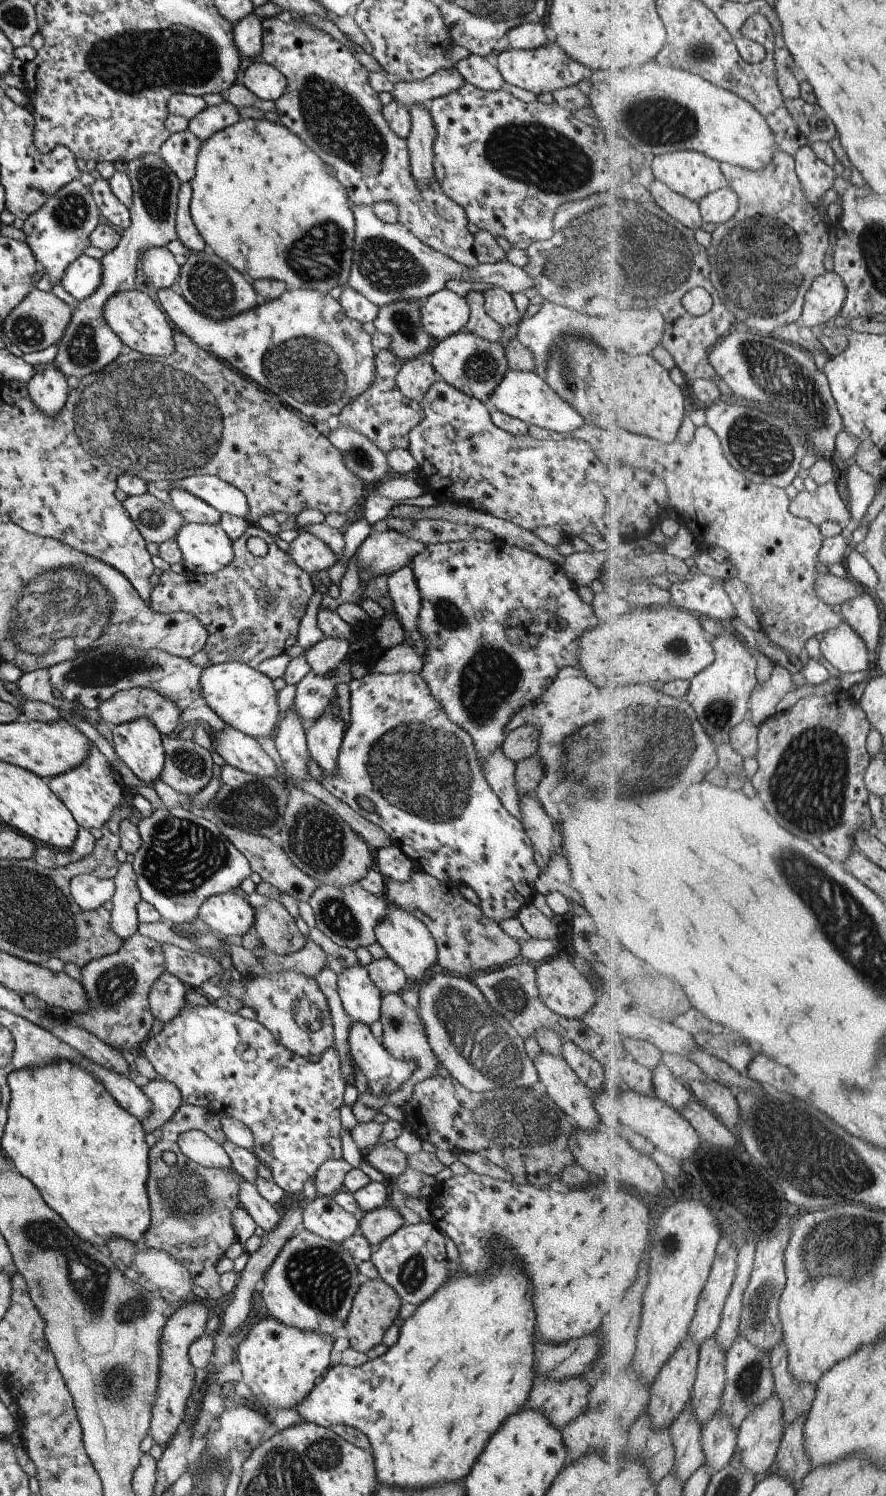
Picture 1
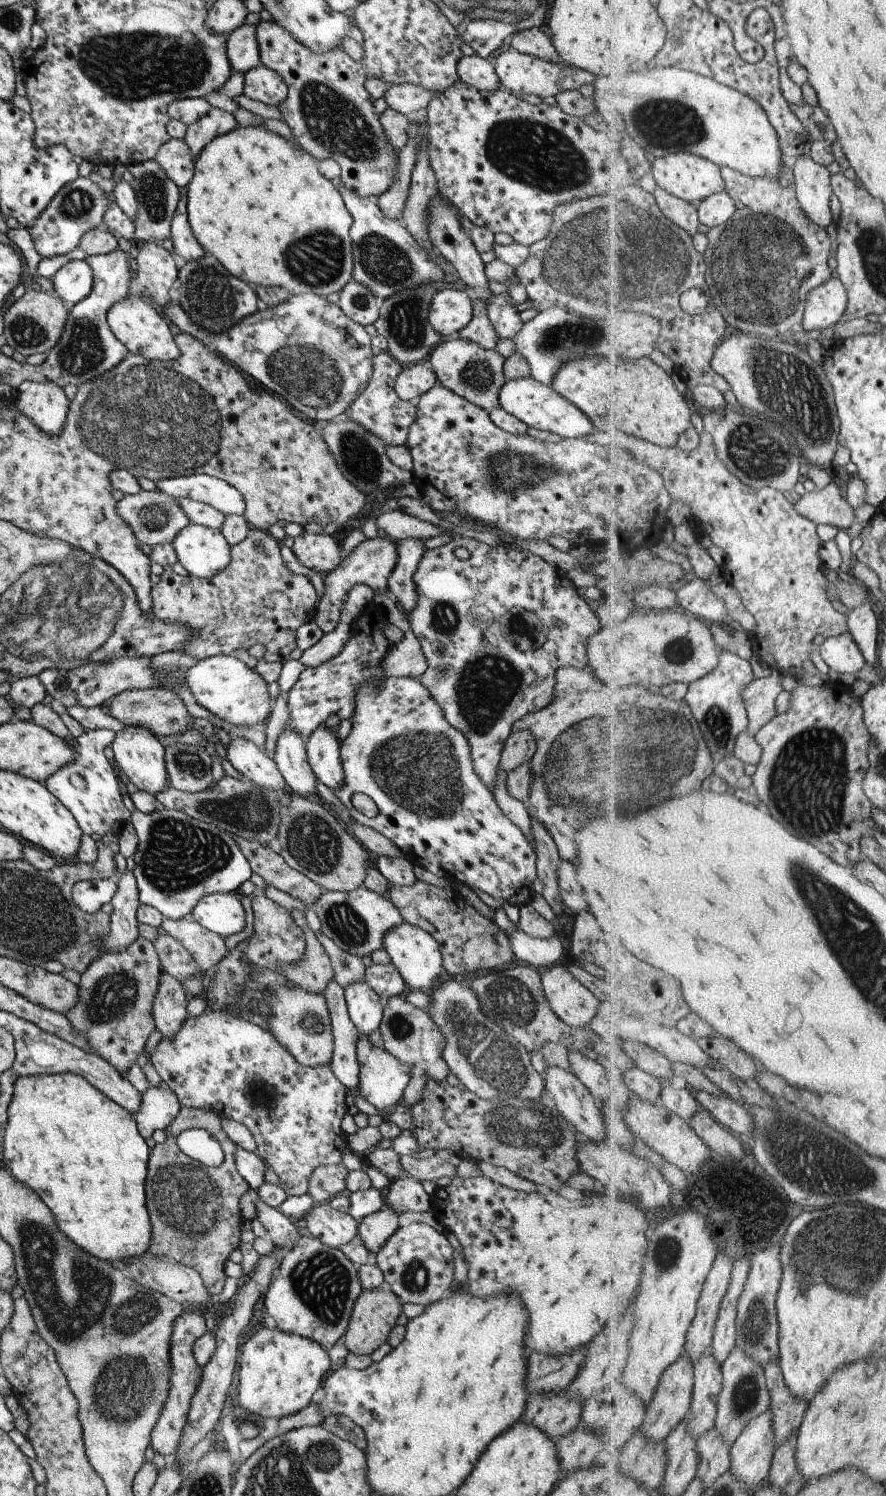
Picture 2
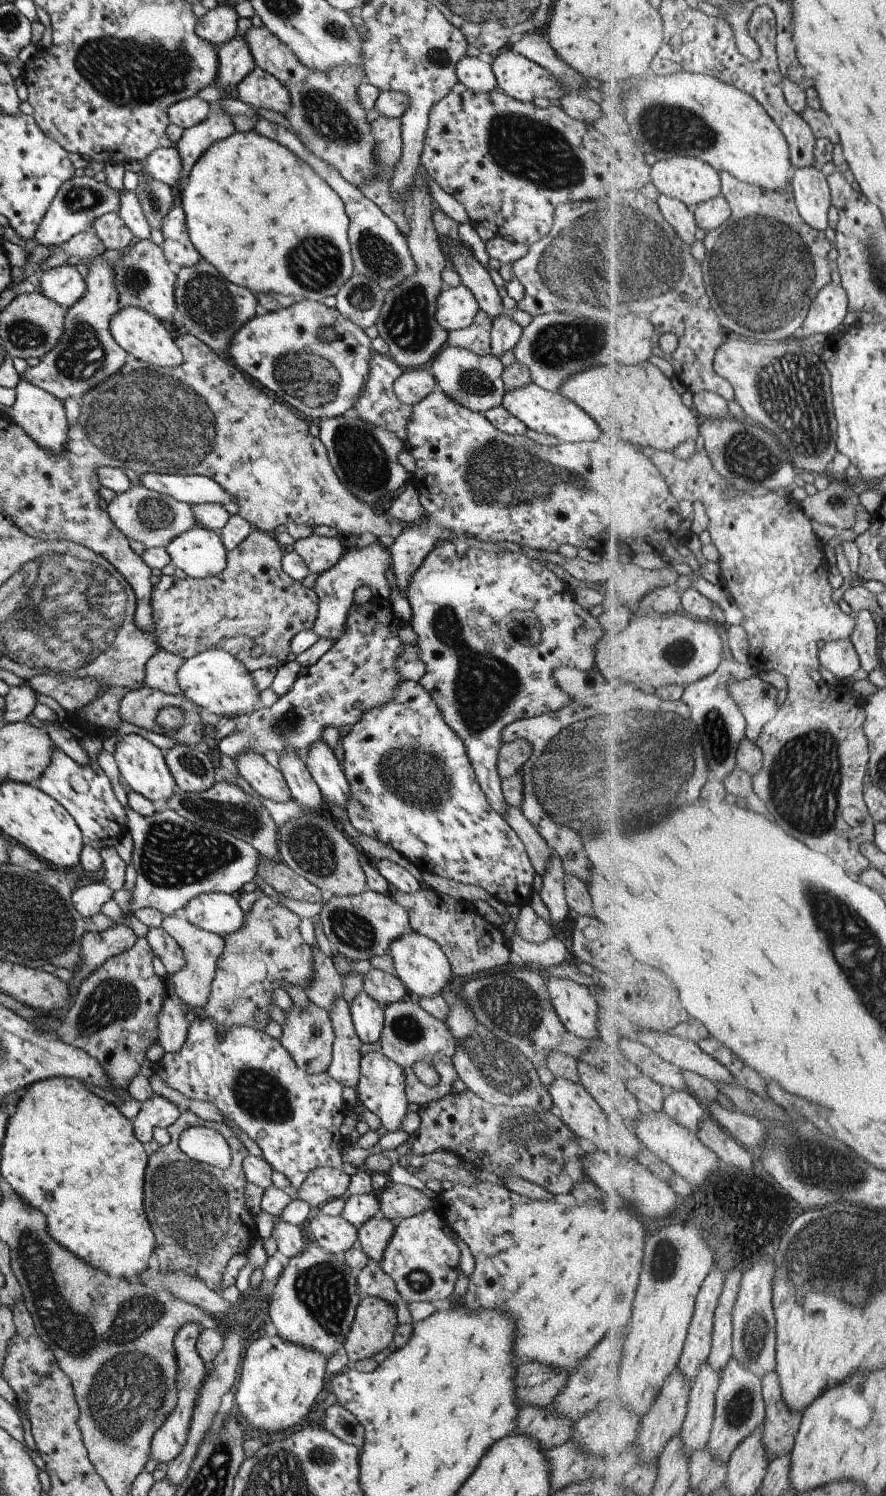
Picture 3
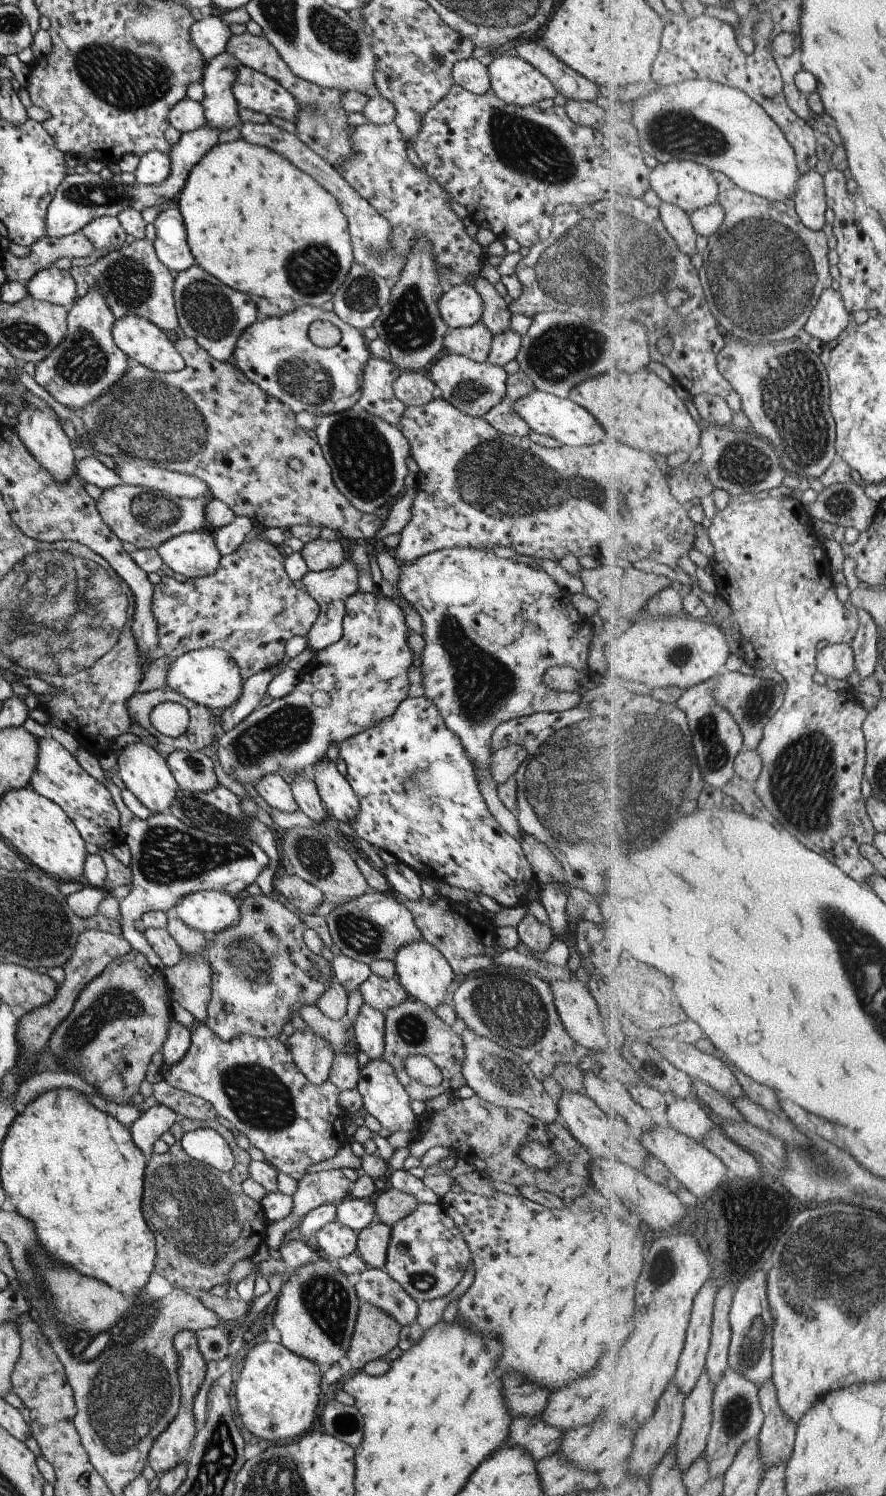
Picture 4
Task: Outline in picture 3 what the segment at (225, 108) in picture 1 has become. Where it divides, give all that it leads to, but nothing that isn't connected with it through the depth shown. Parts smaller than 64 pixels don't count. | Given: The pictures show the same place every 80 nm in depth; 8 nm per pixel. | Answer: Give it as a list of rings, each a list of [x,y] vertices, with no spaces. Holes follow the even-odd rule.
[[[212,105],[208,115],[195,126],[186,128],[180,139],[174,144],[178,150],[182,162],[182,176],[176,185],[177,191],[185,182],[185,177],[195,161],[203,154],[204,150],[216,140],[224,139],[227,135],[233,134],[235,128],[231,123],[230,116]]]

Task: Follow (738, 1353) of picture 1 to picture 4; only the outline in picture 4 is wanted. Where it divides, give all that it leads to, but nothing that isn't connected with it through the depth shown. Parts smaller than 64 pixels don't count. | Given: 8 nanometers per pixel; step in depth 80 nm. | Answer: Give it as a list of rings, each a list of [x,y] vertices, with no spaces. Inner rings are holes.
[[[731,1366],[725,1371],[714,1392],[714,1422],[708,1438],[705,1457],[714,1477],[721,1477],[734,1464],[739,1449],[752,1438],[759,1437],[765,1413],[760,1405],[760,1388]]]

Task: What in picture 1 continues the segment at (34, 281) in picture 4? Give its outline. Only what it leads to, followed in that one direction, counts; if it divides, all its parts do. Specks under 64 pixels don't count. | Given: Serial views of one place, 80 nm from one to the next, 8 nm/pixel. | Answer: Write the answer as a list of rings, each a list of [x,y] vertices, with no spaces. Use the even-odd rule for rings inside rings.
[[[81,254],[66,266],[59,284],[73,298],[82,301],[99,286],[101,269],[99,259]]]

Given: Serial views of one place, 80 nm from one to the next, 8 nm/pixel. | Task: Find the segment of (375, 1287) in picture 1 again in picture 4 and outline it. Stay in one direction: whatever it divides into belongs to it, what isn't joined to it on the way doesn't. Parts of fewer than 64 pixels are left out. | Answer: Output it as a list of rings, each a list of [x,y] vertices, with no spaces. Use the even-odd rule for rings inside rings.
[[[359,1302],[358,1314],[346,1352],[351,1372],[362,1370],[366,1362],[381,1358],[396,1346],[400,1327],[393,1317],[389,1317],[375,1305]]]

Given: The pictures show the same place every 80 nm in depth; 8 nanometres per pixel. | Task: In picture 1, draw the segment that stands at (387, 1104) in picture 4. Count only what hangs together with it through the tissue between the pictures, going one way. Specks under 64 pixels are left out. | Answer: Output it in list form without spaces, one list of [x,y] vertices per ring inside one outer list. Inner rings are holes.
[[[351,1021],[347,1031],[348,1053],[352,1063],[367,1078],[367,1092],[390,1095],[411,1074],[412,1065],[392,1057],[369,1031],[369,1025]]]

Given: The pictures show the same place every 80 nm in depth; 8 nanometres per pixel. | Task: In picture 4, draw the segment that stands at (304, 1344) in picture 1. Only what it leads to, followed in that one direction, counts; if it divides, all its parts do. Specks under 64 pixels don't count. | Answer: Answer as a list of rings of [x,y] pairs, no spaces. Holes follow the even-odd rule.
[[[264,1341],[253,1345],[243,1359],[243,1366],[233,1390],[239,1420],[251,1434],[261,1439],[262,1445],[292,1441],[307,1432],[313,1424],[315,1408],[319,1405],[319,1392],[322,1391],[319,1383],[322,1372],[319,1365],[305,1357],[297,1356],[281,1343]]]

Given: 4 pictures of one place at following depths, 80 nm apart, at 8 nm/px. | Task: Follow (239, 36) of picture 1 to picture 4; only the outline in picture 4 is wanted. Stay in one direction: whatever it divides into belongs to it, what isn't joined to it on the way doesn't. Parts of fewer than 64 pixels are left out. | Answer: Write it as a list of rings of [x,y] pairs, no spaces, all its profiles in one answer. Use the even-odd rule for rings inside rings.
[[[223,50],[204,66],[199,82],[205,93],[200,101],[205,120],[210,127],[227,130],[239,122],[237,104],[231,92],[238,69],[243,66],[237,58]]]

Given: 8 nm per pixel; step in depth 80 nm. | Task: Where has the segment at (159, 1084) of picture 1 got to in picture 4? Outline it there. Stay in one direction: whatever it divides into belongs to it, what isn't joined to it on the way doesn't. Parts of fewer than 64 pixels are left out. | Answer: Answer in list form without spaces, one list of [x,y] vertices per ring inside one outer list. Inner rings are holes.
[[[156,1103],[143,1111],[131,1124],[128,1131],[130,1132],[132,1143],[145,1157],[148,1157],[152,1154],[151,1146],[153,1142],[160,1138],[177,1118],[173,1109]]]

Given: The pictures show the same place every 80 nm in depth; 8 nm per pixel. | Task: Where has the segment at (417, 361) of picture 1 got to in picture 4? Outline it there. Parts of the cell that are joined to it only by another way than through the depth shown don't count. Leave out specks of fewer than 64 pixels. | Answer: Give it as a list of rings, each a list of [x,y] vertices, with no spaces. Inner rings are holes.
[[[402,371],[392,384],[395,398],[405,407],[421,406],[429,402],[433,390],[435,385],[432,380],[417,371]]]

